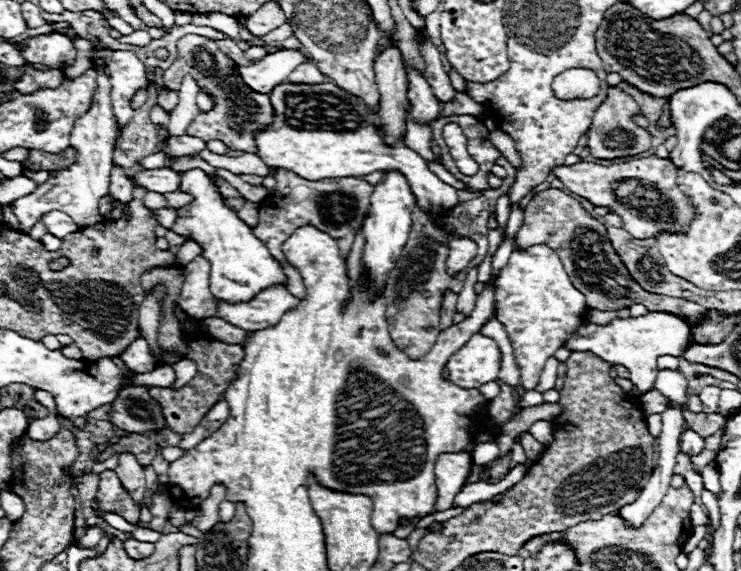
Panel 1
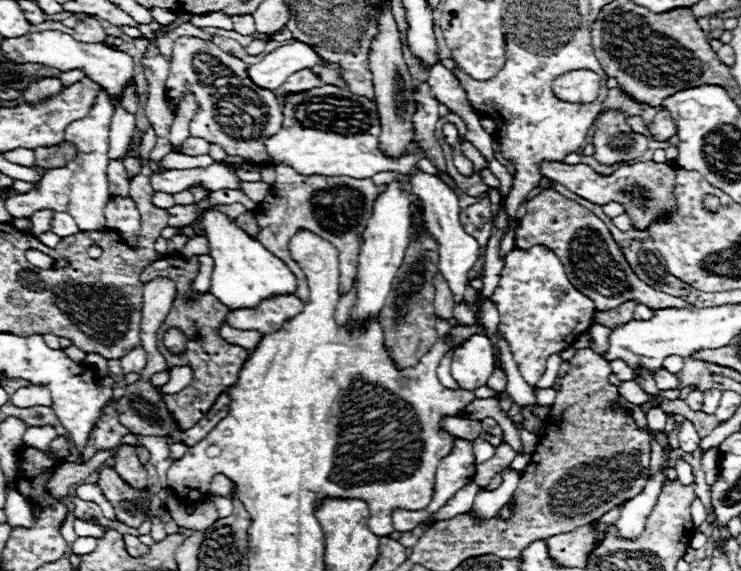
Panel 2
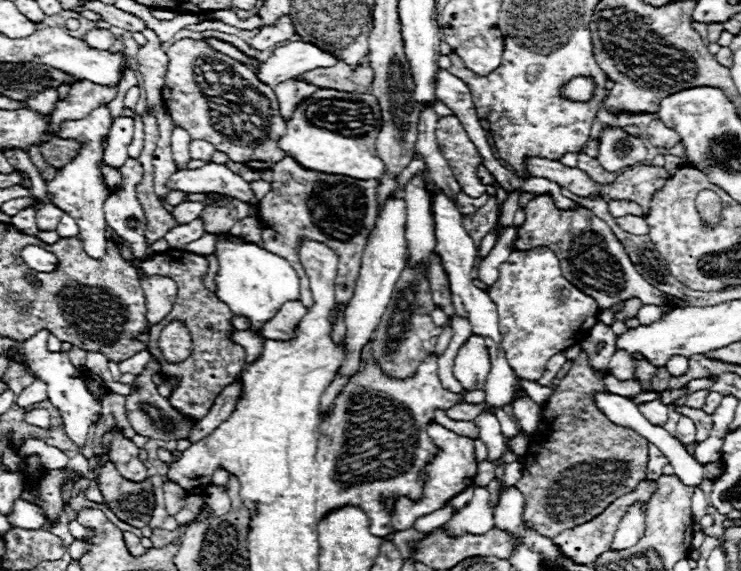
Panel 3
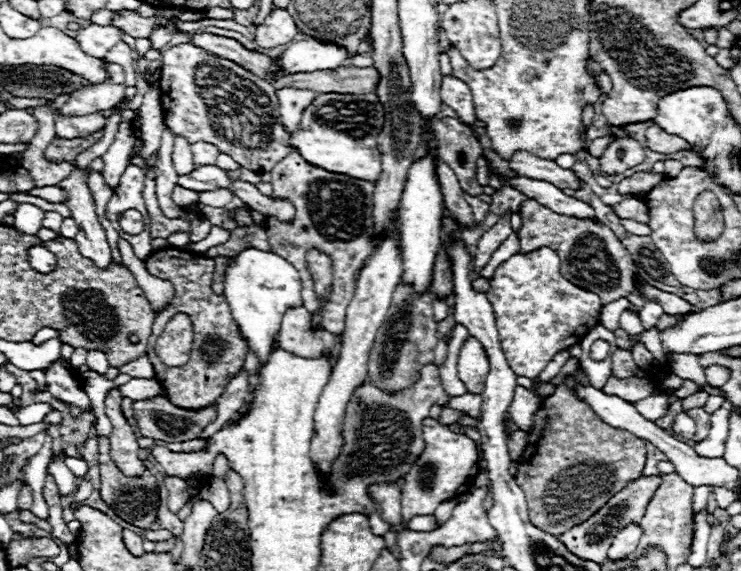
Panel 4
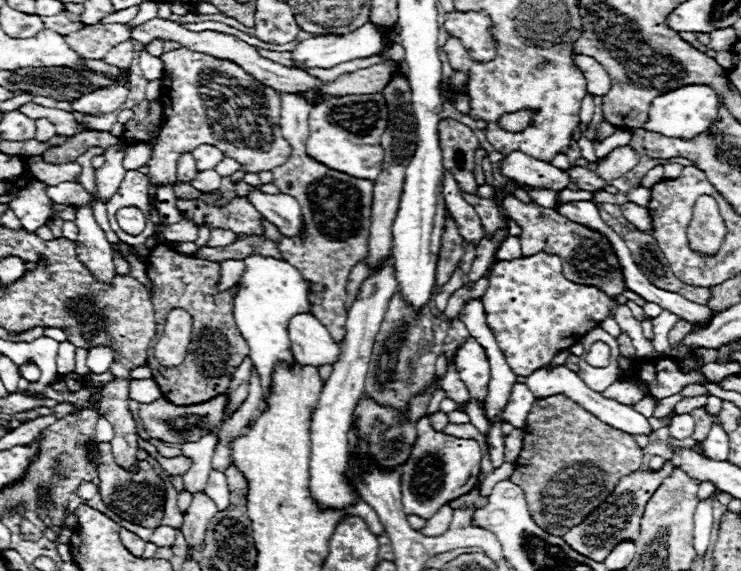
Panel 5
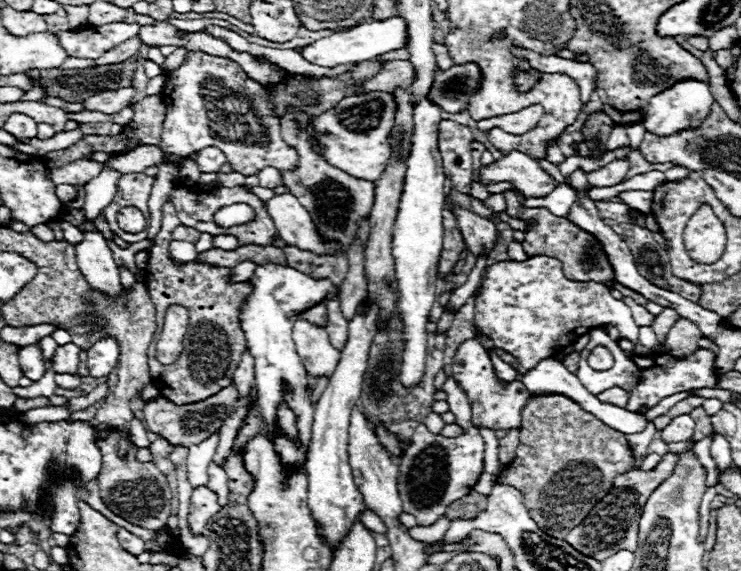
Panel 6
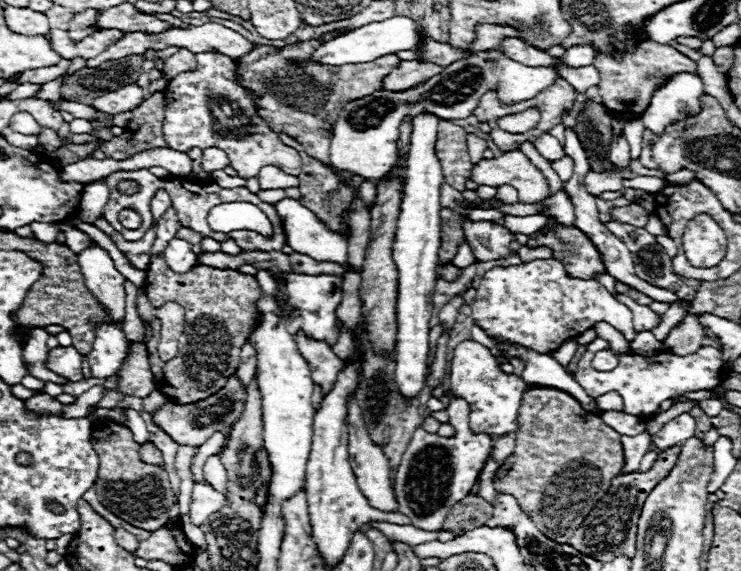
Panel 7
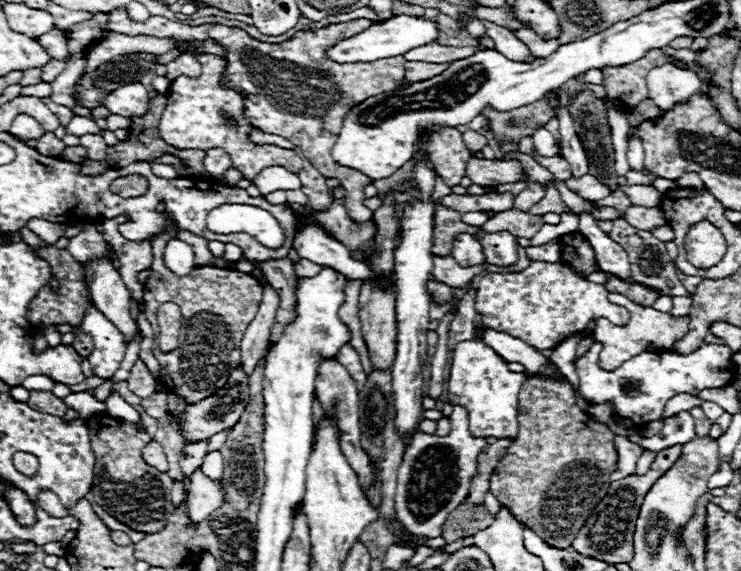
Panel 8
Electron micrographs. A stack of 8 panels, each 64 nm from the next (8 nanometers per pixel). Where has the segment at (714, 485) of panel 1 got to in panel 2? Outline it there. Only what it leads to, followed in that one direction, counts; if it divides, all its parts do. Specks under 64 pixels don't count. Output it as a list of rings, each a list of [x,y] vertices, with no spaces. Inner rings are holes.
[[[718,448],[714,450],[701,450],[701,470],[705,474],[705,479],[709,485],[713,485],[717,481],[719,474],[719,458],[720,451]]]

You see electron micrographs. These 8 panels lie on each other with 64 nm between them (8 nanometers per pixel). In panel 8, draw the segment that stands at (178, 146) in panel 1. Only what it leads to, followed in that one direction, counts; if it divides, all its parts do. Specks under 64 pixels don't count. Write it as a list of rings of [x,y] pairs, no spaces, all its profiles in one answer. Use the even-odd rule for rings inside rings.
[[[220,148],[206,150],[204,168],[206,168],[206,172],[208,172],[208,174],[212,174],[212,176],[224,174],[230,166],[232,166],[232,160],[230,160],[230,156],[228,156],[224,150],[220,150]]]

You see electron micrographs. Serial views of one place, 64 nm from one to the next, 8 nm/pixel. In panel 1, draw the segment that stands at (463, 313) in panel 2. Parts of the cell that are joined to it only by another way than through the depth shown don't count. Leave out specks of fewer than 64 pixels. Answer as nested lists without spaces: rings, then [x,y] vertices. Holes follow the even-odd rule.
[[[478,266],[468,268],[466,278],[464,278],[464,288],[462,288],[462,292],[458,294],[458,312],[464,312],[466,316],[472,312],[474,302],[476,302],[476,292],[474,292],[476,276],[478,276]]]

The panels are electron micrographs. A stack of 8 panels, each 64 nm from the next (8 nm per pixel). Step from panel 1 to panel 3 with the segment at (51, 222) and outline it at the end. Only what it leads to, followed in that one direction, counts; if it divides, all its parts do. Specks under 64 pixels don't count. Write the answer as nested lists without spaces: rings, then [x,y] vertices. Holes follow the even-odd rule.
[[[62,216],[60,222],[58,222],[58,228],[56,228],[58,236],[60,238],[72,238],[78,234],[78,226],[76,226],[76,220],[72,216]]]

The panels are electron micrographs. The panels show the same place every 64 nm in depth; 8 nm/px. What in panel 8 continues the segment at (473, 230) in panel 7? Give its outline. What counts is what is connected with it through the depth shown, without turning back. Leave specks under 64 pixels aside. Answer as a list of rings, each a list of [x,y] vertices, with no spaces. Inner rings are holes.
[[[478,230],[478,234],[472,236],[482,244],[484,262],[498,264],[498,266],[510,266],[518,260],[518,244],[516,236],[510,232],[486,232]]]

